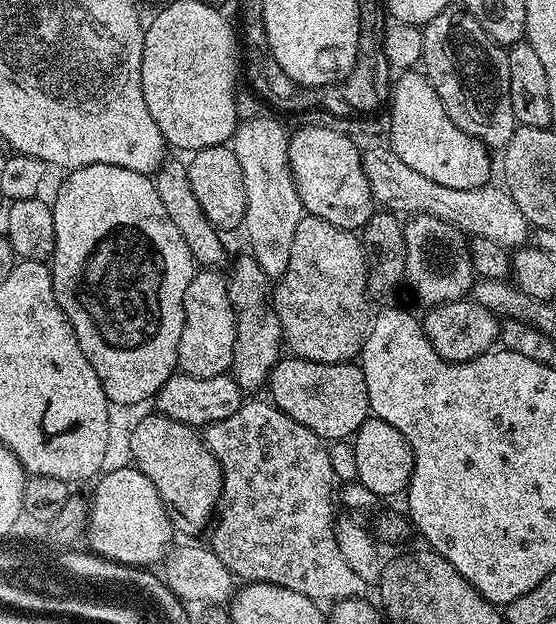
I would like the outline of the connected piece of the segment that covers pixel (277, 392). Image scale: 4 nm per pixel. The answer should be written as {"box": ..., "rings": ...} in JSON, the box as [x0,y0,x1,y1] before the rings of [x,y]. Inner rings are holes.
{"box":[266,355,371,441],"rings":[[[286,355],[277,361],[266,383],[276,408],[314,431],[324,441],[351,438],[371,412],[365,375],[354,361],[320,364],[302,360],[295,355]]]}

